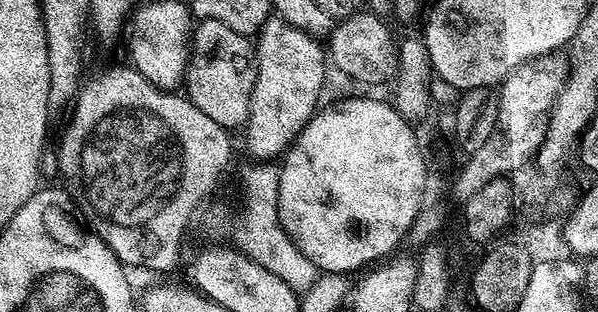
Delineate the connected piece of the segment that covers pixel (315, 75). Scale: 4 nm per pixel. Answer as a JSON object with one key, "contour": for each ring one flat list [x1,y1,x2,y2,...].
{"contour":[[275,16,269,17,267,24,260,29,255,48,256,79,254,80,254,92,250,96,250,116,246,123,248,150,256,157,256,160,276,160,296,141,304,125,311,120,312,115,321,105,320,93,324,90,326,50,317,39,309,37,301,30,286,24,286,20]]}

